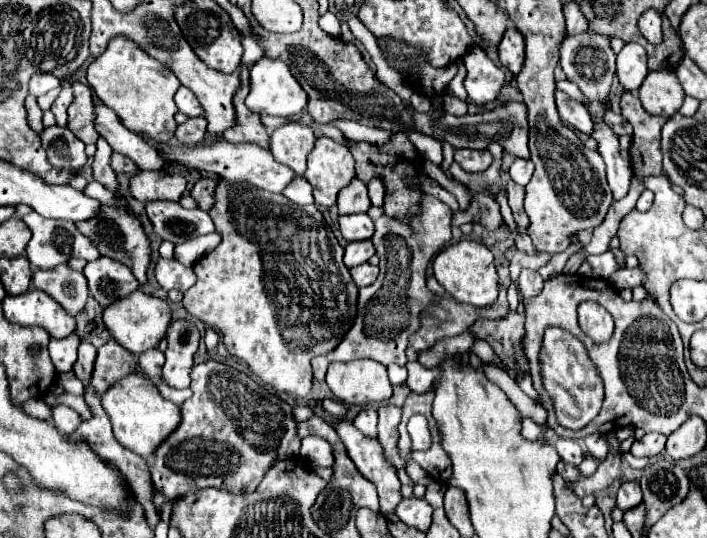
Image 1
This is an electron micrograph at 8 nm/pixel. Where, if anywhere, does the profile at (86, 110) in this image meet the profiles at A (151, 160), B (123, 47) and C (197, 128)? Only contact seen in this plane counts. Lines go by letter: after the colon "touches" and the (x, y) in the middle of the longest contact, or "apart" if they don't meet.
A: touches (93, 120)
B: touches (91, 88)
C: apart

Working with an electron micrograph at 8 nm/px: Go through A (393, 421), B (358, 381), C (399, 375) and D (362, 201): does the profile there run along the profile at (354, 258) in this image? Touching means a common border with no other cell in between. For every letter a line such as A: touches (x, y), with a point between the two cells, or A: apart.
A: apart
B: apart
C: apart
D: apart

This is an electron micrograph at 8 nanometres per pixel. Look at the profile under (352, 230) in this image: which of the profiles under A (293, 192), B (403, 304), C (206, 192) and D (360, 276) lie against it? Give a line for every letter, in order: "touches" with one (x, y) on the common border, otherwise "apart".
A: apart
B: touches (373, 230)
C: apart
D: apart

